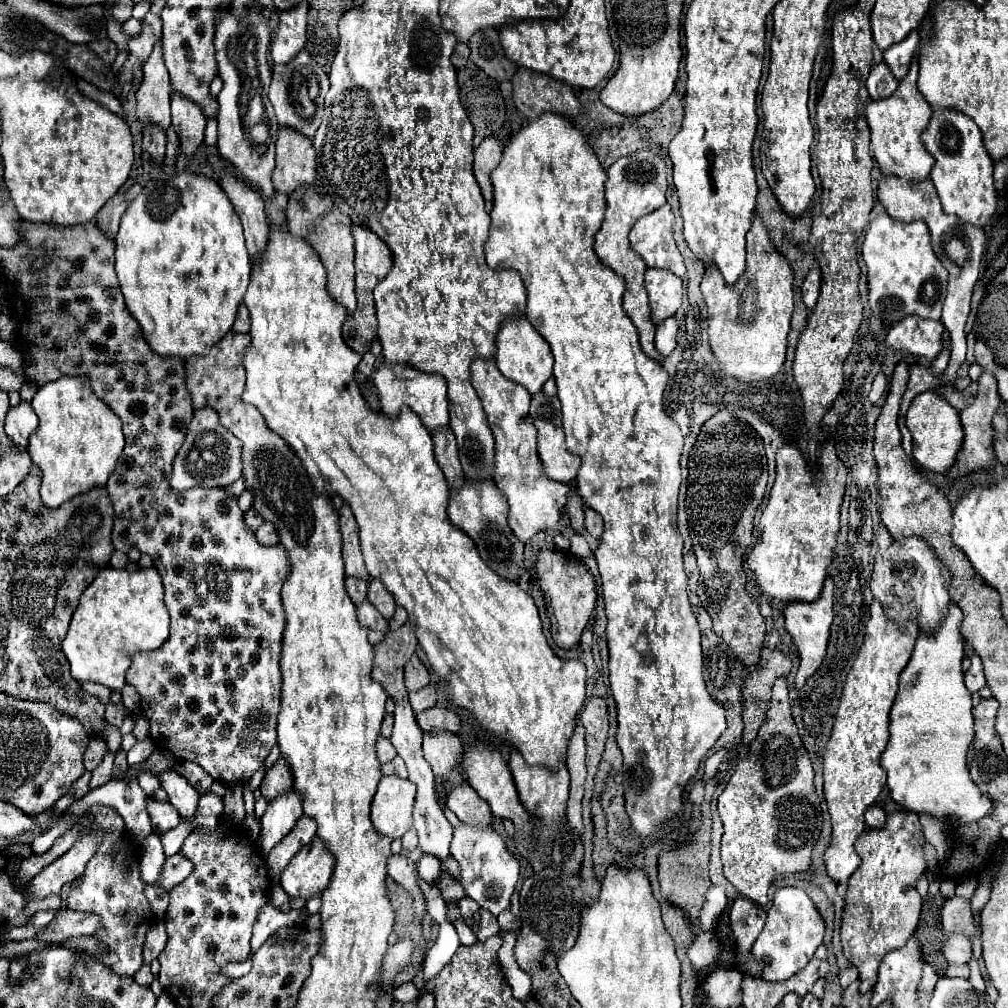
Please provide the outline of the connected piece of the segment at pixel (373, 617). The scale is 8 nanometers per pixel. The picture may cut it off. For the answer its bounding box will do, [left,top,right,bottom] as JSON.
[357,601,387,633]

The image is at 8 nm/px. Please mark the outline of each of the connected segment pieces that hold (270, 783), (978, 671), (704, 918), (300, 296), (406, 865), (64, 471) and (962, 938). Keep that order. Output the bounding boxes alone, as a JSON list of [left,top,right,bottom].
[[261,759,293,799],[965,655,987,693],[699,885,727,931],[243,225,587,769],[387,855,423,921],[27,377,123,507],[943,933,973,965]]

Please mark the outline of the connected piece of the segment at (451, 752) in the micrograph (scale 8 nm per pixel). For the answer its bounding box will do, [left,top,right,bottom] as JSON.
[423,729,465,789]

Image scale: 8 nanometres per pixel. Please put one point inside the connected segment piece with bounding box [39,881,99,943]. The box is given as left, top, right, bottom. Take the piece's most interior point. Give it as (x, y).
(68, 923)

